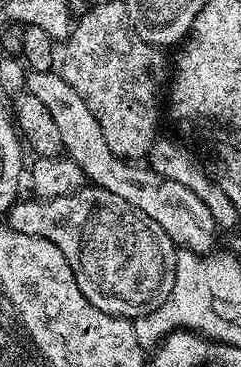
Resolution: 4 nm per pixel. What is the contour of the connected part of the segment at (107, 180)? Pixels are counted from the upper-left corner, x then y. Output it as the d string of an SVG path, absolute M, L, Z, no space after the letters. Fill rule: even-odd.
M28 72L25 82L26 92L37 95L40 103L45 103L49 115L53 115L53 123L57 123L57 131L61 134L63 153L76 161L81 167L84 178L90 184L100 185L105 191L113 191L120 199L125 199L135 209L145 211L149 219L163 228L165 235L175 241L180 250L204 255L216 248L215 233L217 226L213 215L209 215L209 207L189 191L189 187L181 187L181 183L173 183L173 179L165 179L157 175L149 167L132 163L130 160L116 156L105 143L105 131L101 131L101 123L85 107L85 99L69 87L69 83L58 72Z

